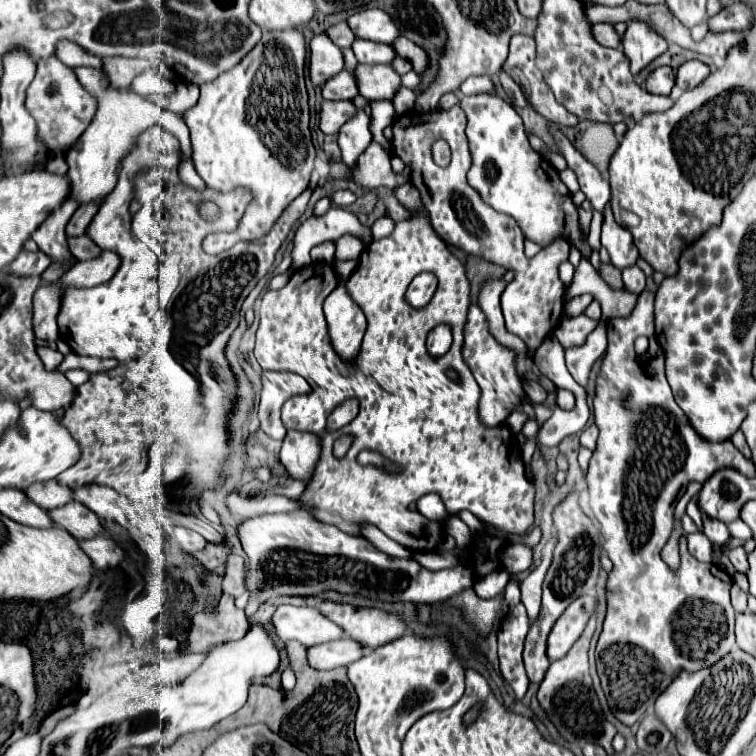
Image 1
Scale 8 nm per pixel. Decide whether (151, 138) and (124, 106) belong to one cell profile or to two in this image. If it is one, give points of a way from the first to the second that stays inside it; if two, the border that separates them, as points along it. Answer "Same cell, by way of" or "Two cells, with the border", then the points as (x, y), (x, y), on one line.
Two cells, with the border (102, 201), (116, 187), (121, 162), (133, 151), (138, 137), (146, 129), (154, 125), (161, 125), (166, 131), (175, 135), (178, 141)

